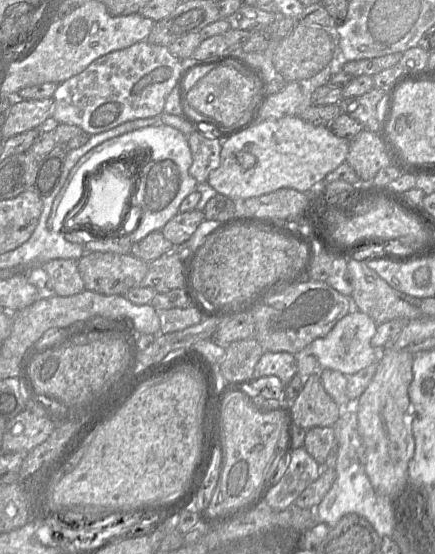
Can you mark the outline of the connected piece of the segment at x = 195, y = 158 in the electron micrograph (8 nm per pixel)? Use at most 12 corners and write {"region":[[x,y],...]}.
{"region":[[199,131],[187,136],[192,153],[189,174],[207,182],[220,165],[223,138]]}

